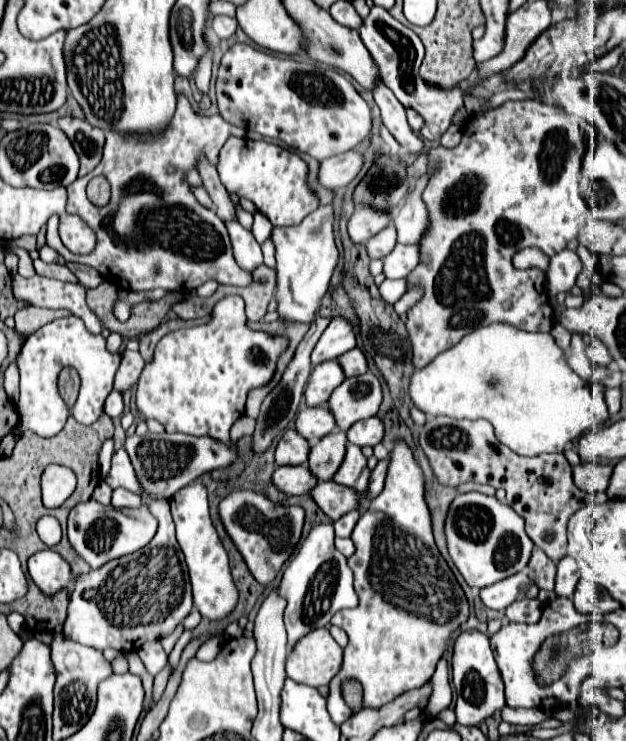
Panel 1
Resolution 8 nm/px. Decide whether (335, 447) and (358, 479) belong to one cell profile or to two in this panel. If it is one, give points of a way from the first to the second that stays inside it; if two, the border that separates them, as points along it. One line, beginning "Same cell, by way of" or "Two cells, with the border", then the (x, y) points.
Two cells, with the border (332, 479), (332, 477), (337, 473), (337, 470), (340, 468), (342, 461), (344, 460), (347, 442)

